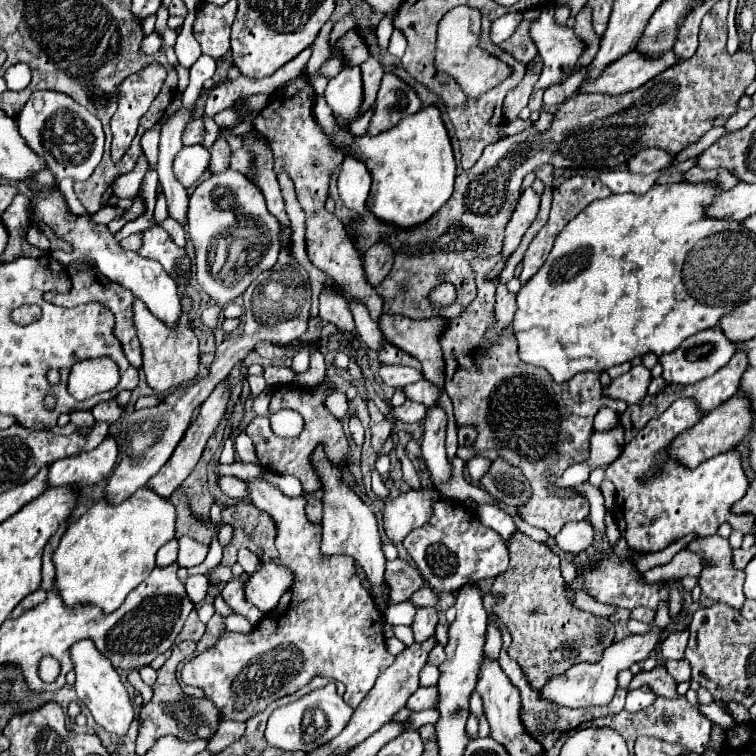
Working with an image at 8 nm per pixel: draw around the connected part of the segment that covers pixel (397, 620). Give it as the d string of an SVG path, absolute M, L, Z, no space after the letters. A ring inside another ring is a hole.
M401 602L395 606L389 606L385 610L385 620L393 626L411 626L413 624L413 616L415 616L417 608L411 608L411 604Z

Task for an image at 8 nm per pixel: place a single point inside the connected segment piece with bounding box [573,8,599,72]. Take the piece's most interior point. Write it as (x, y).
(582, 27)

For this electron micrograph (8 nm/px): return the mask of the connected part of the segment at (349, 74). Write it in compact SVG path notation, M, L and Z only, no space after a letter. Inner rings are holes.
M343 68L335 78L331 78L325 90L325 100L341 122L353 122L357 118L357 108L363 102L359 68Z

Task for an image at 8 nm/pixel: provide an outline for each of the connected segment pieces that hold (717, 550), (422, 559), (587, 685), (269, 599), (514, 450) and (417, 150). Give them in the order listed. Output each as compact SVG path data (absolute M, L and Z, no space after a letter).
M707 536L701 540L693 540L687 546L691 552L701 552L707 560L707 568L701 572L701 590L715 602L727 602L733 608L741 608L745 602L743 594L743 578L741 570L735 570L731 564L731 546L729 540L721 536Z
M457 500L433 502L433 516L421 528L411 530L403 546L419 566L423 578L437 592L455 592L471 582L495 578L507 570L509 550L499 534L483 526L473 508L459 504Z
M657 610L655 618L651 622L651 630L645 634L631 634L615 644L611 644L605 650L605 656L597 662L597 664L577 664L573 668L569 668L563 676L557 676L553 680L549 680L549 684L541 690L541 696L545 696L547 700L553 700L561 706L569 706L569 708L587 708L587 706L603 706L609 704L609 700L613 698L615 690L617 690L617 672L629 668L635 662L645 660L657 646L657 642L661 640L663 630L671 624L671 616L665 610Z
M259 564L259 570L249 578L245 586L245 596L263 612L271 612L287 588L291 588L291 580L291 570L277 564Z
M531 187L525 189L519 198L519 204L513 212L511 222L507 224L505 230L505 244L503 244L503 252L501 254L486 257L484 255L475 254L469 261L476 273L475 283L477 286L477 298L459 314L459 318L451 318L447 320L447 328L441 334L439 342L441 342L441 350L445 356L445 392L449 394L451 402L453 402L453 412L455 412L455 422L461 424L473 424L479 432L477 440L475 440L475 448L485 450L485 448L495 448L499 452L499 456L503 460L507 460L509 464L517 466L523 470L525 478L531 482L531 498L525 502L523 508L519 508L519 516L531 524L537 526L541 530L545 530L549 536L557 536L559 530L573 520L583 520L589 514L589 504L585 504L585 500L581 500L581 496L575 496L573 488L555 488L549 480L547 474L553 472L555 476L561 476L571 464L577 462L585 462L589 458L589 438L593 434L593 418L601 408L611 408L617 414L623 414L627 410L625 402L617 402L617 400L609 400L603 396L601 390L601 382L599 382L599 372L587 372L587 374L577 374L573 376L569 382L563 384L555 384L553 378L539 368L527 366L519 360L517 356L517 342L513 340L511 330L505 330L505 334L499 338L499 342L495 346L489 348L489 352L485 356L475 356L475 348L481 344L485 332L495 324L495 292L496 286L493 282L485 282L487 274L490 273L495 265L503 258L507 258L511 252L515 252L515 248L519 246L525 230L531 226L531 222L535 220L539 210L539 196Z
M437 106L419 110L417 116L401 120L397 128L381 132L381 136L353 138L345 128L341 128L341 132L345 132L343 148L347 154L365 162L373 176L367 208L385 224L393 224L397 228L413 228L423 224L453 194L455 158Z

